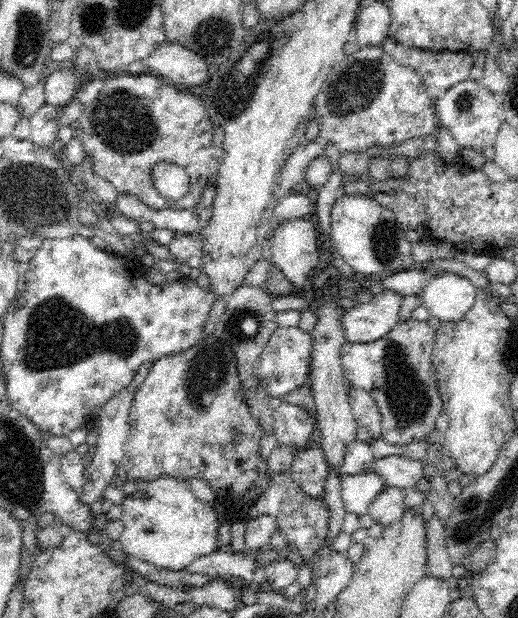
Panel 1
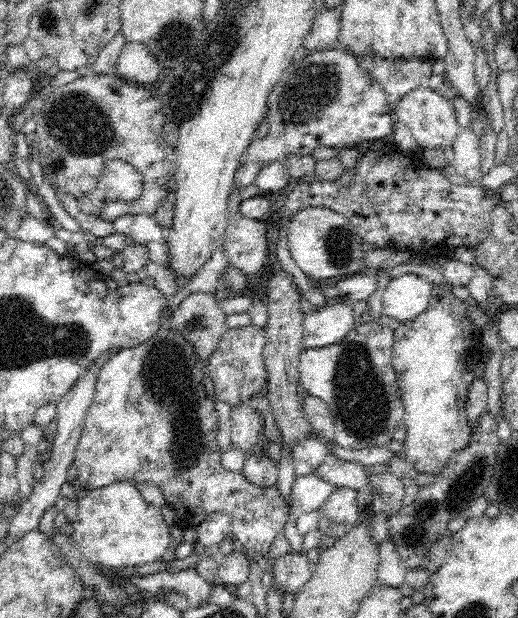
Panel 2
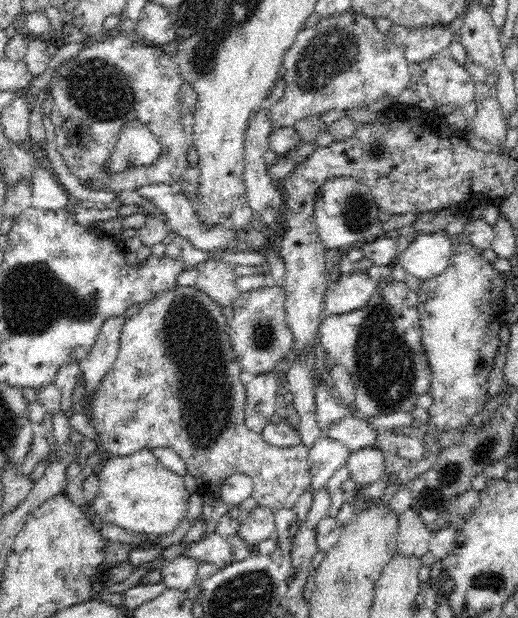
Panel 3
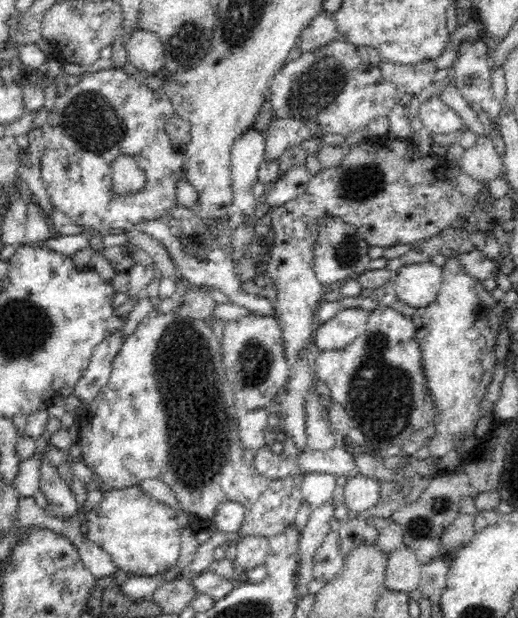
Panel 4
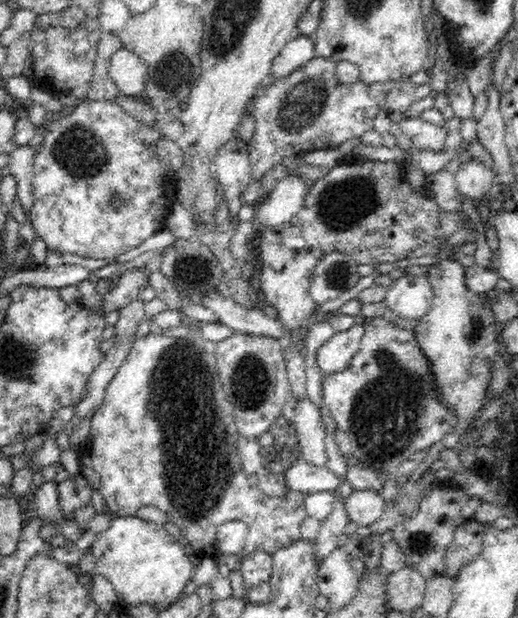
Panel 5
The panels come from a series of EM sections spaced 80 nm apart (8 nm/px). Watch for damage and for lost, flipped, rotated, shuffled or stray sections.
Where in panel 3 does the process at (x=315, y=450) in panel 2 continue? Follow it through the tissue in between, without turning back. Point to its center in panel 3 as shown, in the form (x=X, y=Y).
(x=329, y=411)

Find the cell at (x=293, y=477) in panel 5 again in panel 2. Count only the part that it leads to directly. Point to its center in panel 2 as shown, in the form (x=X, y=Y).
(x=343, y=474)

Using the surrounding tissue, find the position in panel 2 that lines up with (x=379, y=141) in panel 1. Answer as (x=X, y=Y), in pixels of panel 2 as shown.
(x=335, y=143)

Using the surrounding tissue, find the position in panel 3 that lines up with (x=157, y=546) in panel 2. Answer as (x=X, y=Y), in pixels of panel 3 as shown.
(x=180, y=510)

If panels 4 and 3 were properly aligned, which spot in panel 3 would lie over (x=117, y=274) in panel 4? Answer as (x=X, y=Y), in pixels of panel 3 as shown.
(x=125, y=243)

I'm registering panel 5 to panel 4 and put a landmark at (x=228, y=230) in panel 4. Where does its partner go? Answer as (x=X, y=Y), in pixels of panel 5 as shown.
(x=220, y=252)

